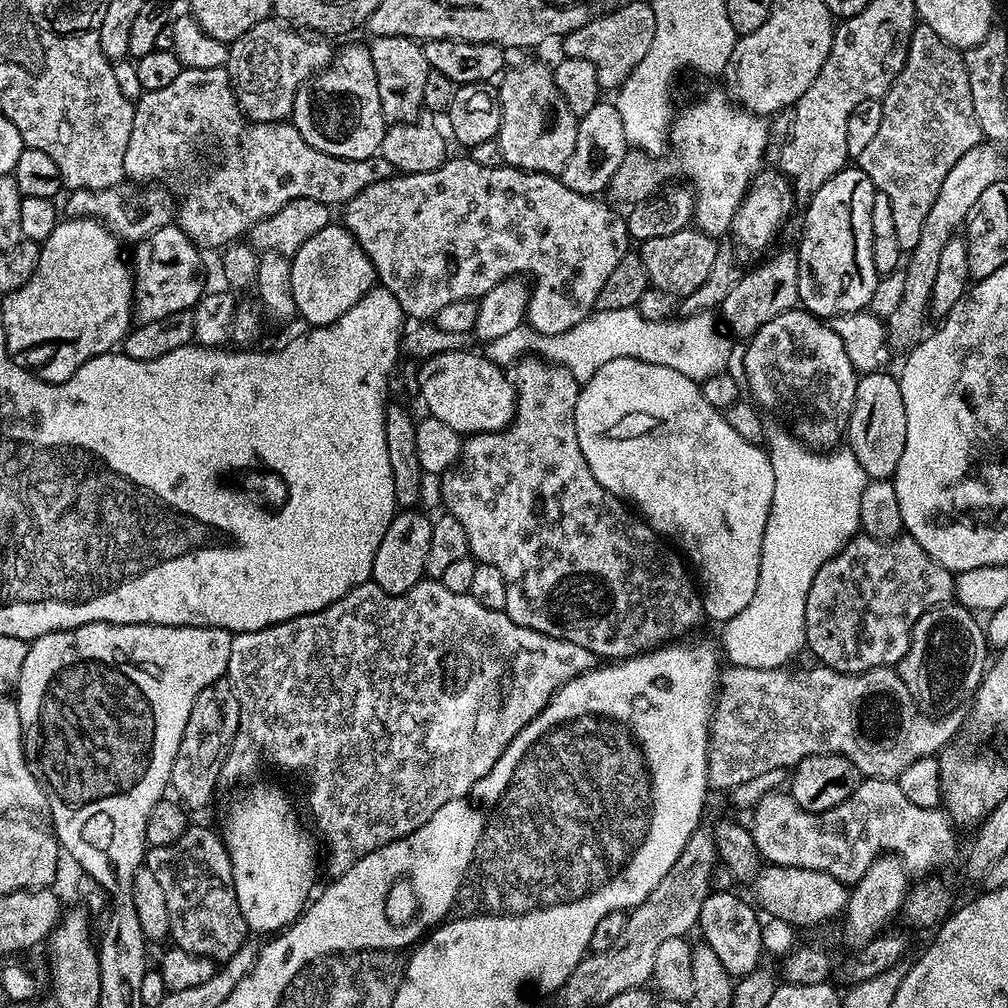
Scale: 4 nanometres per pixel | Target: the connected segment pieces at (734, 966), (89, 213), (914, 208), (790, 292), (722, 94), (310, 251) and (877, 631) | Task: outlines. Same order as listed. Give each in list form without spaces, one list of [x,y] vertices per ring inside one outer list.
[[[713,890],[709,892],[706,902],[702,902],[702,914],[698,932],[701,932],[703,943],[718,954],[722,966],[734,978],[741,978],[750,975],[756,968],[761,967],[760,955],[765,955],[762,942],[762,930],[758,926],[756,917],[757,909],[751,903],[747,904],[740,896],[735,896],[732,892],[719,892]]]
[[[121,182],[102,190],[71,189],[63,197],[62,212],[68,218],[90,218],[99,220],[109,228],[121,242],[139,242],[145,240],[154,230],[173,223],[174,196],[167,192],[167,187],[156,182]]]
[[[917,23],[908,43],[906,62],[900,73],[897,74],[896,81],[884,93],[882,101],[882,122],[879,123],[879,129],[876,131],[874,138],[867,143],[866,148],[858,157],[858,167],[867,174],[877,192],[886,194],[886,198],[890,198],[890,210],[894,210],[894,231],[898,234],[898,246],[902,250],[911,250],[914,246],[918,246],[918,238],[922,238],[922,226],[926,223],[926,214],[930,214],[930,206],[934,206],[934,198],[938,198],[938,190],[942,190],[942,182],[946,178],[946,174],[950,174],[954,162],[958,162],[958,158],[962,158],[962,154],[966,154],[966,150],[970,150],[974,145],[981,143],[982,140],[978,118],[974,114],[974,94],[970,94],[970,78],[966,74],[964,52],[959,48],[950,47],[945,40],[938,38],[938,34],[934,34],[934,30],[930,30],[928,24]]]
[[[795,251],[780,252],[777,256],[769,255],[763,262],[749,269],[744,277],[727,294],[723,305],[723,323],[733,337],[744,336],[750,338],[766,322],[778,318],[786,310],[797,307],[800,295],[798,294],[798,266],[800,257]]]
[[[727,91],[708,92],[700,96],[689,108],[679,109],[678,115],[673,119],[668,134],[670,147],[666,154],[659,158],[647,155],[639,150],[629,151],[628,157],[618,166],[618,174],[614,174],[610,185],[610,192],[613,192],[620,200],[635,202],[644,200],[652,195],[661,186],[675,181],[675,176],[681,176],[681,181],[690,185],[695,193],[695,215],[694,224],[701,232],[713,238],[724,237],[731,226],[731,219],[734,218],[747,194],[752,177],[756,175],[765,163],[764,151],[768,148],[768,124],[763,115],[756,115],[752,111],[737,106],[732,96]]]
[[[329,222],[325,228],[318,230],[318,234],[310,234],[306,242],[297,250],[296,255],[291,257],[292,269],[290,270],[290,286],[294,286],[294,302],[299,319],[305,320],[305,325],[319,326],[322,324],[332,324],[350,306],[354,306],[366,293],[377,287],[378,277],[376,268],[362,250],[362,246],[357,242],[356,237],[347,228],[336,222]]]
[[[863,534],[853,536],[851,542],[843,548],[834,558],[830,558],[830,562],[826,562],[822,566],[822,570],[818,570],[818,574],[814,574],[814,582],[810,586],[810,594],[806,598],[806,618],[804,619],[804,638],[806,641],[807,651],[813,652],[817,656],[819,663],[826,668],[832,668],[835,672],[865,672],[866,670],[874,670],[875,668],[886,668],[896,666],[904,656],[904,652],[911,642],[912,628],[916,622],[931,608],[940,605],[946,605],[954,596],[954,576],[947,568],[944,568],[938,562],[934,562],[934,558],[930,558],[930,554],[926,554],[926,550],[922,550],[922,546],[918,546],[918,542],[914,542],[914,538],[907,534],[901,534],[895,540],[875,540]]]

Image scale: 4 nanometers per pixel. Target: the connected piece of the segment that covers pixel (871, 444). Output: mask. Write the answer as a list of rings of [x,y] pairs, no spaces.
[[[877,370],[865,372],[857,379],[854,406],[848,419],[846,444],[852,449],[854,458],[858,458],[858,466],[866,470],[869,480],[892,480],[895,477],[902,450],[906,450],[906,402],[902,402],[900,382],[893,373],[891,376],[888,370]]]

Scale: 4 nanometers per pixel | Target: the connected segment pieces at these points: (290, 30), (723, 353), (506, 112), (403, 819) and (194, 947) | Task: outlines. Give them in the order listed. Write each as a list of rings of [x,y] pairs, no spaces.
[[[279,18],[263,20],[246,30],[228,50],[232,87],[236,89],[241,112],[249,121],[261,124],[287,121],[304,81],[311,80],[332,60],[332,44],[329,37],[319,32],[301,30]]]
[[[635,308],[597,309],[582,322],[578,322],[577,326],[560,334],[541,335],[531,324],[519,324],[509,333],[487,341],[483,345],[482,354],[488,361],[503,368],[515,365],[527,353],[537,354],[541,359],[570,369],[582,384],[592,378],[602,366],[620,357],[638,358],[639,361],[650,362],[652,365],[669,366],[694,381],[702,382],[716,373],[727,371],[730,366],[732,340],[719,327],[721,328],[719,319],[713,311],[650,322],[642,318]]]
[[[528,60],[525,64],[516,64],[503,73],[499,81],[500,92],[500,135],[498,137],[504,164],[509,168],[520,168],[523,172],[545,172],[548,176],[563,173],[566,162],[570,162],[570,154],[574,154],[576,126],[578,117],[570,110],[570,106],[562,90],[556,85],[556,74],[551,67],[547,68],[540,60]]]
[[[436,578],[418,581],[401,596],[391,596],[371,582],[357,584],[342,598],[338,598],[338,602],[322,610],[302,614],[298,618],[290,618],[262,630],[233,635],[226,680],[232,693],[238,698],[240,717],[236,737],[220,771],[220,779],[225,785],[236,784],[239,780],[254,775],[263,760],[268,764],[277,764],[284,772],[297,772],[304,776],[308,783],[308,808],[316,819],[315,831],[318,836],[320,831],[323,855],[324,852],[328,855],[329,877],[335,878],[346,874],[346,870],[366,858],[366,854],[395,840],[407,840],[410,834],[430,822],[430,818],[434,818],[434,814],[438,814],[438,810],[446,806],[446,802],[454,802],[454,798],[466,796],[479,780],[486,778],[486,774],[494,770],[494,762],[502,758],[506,746],[510,746],[512,739],[552,701],[552,695],[563,684],[578,678],[583,672],[589,672],[597,664],[598,657],[586,650],[586,646],[547,636],[526,626],[518,626],[518,622],[514,622],[504,611],[482,606],[482,602],[475,600],[471,594],[456,594]]]
[[[189,825],[174,842],[149,847],[145,853],[144,864],[161,884],[162,894],[165,895],[166,914],[170,921],[169,937],[175,947],[194,955],[207,956],[215,962],[223,962],[236,954],[248,938],[248,931],[238,907],[237,895],[234,893],[233,870],[228,852],[217,831],[215,833],[206,826]]]

